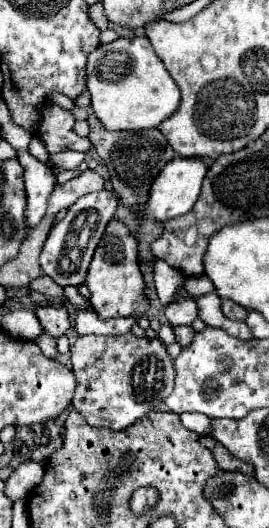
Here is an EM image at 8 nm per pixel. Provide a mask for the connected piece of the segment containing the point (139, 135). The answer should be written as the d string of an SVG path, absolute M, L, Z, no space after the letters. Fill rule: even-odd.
M90 116L88 124L90 124L90 142L98 152L98 156L104 160L104 164L108 166L114 192L120 196L124 206L132 208L138 202L144 202L148 188L152 184L152 178L160 174L164 164L176 158L176 152L172 150L172 146L168 146L168 140L164 138L164 134L160 134L160 130L110 132L102 126L102 122L96 116Z

